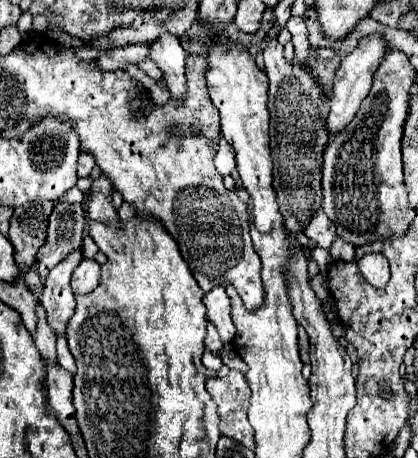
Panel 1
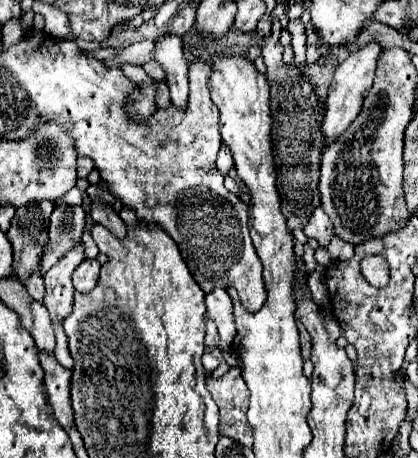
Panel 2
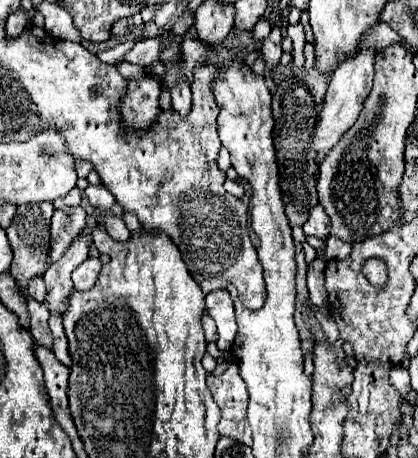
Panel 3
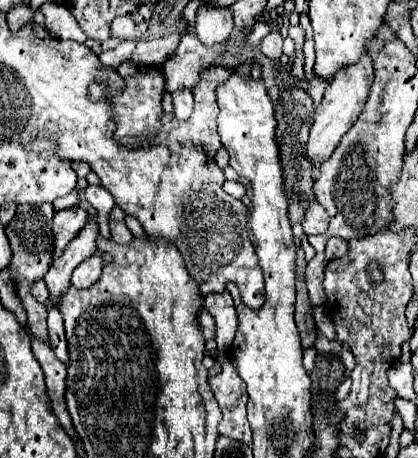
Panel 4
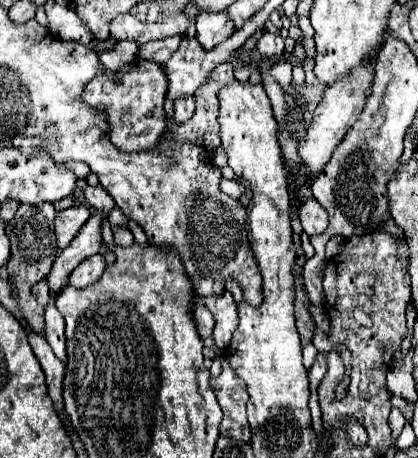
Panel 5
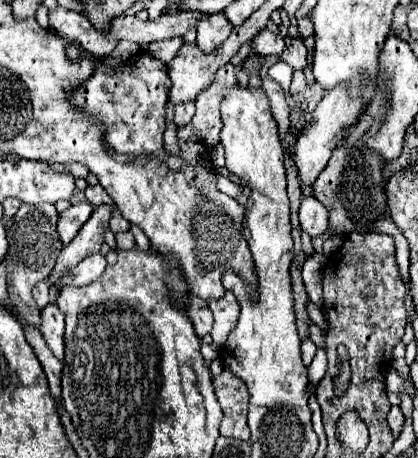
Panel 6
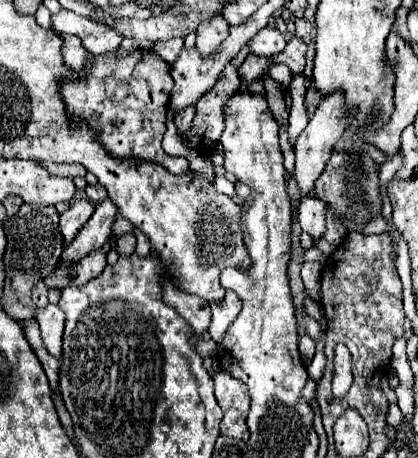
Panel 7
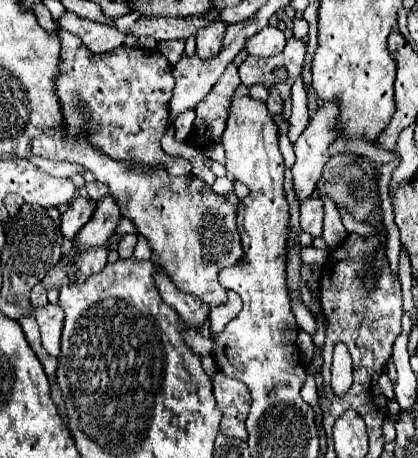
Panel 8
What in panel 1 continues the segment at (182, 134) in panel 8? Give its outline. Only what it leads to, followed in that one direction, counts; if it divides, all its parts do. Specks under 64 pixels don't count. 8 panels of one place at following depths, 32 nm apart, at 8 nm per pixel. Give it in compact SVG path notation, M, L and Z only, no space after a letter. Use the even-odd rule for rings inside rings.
M162 32L154 46L150 48L152 60L162 68L164 80L174 100L184 100L186 96L186 58L188 53L182 48L178 36Z

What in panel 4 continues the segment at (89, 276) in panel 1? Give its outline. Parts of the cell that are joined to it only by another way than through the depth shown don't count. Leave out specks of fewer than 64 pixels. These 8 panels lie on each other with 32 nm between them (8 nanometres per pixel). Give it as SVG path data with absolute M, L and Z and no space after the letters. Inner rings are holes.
M100 254L90 256L88 260L84 260L74 270L74 274L72 274L72 286L76 286L76 288L88 288L88 286L92 286L100 278L102 268L104 268L104 262L102 262Z

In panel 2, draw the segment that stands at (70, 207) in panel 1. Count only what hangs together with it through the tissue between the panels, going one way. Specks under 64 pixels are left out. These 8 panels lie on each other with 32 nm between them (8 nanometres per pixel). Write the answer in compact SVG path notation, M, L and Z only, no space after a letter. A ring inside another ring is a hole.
M58 206L50 218L50 242L42 260L42 274L54 266L64 252L68 252L80 238L86 226L86 212L82 206Z

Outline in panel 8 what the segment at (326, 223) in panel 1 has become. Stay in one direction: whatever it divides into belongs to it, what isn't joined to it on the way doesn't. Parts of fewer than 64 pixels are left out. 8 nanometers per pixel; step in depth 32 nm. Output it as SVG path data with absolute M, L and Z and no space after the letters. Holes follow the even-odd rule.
M312 196L300 204L300 226L304 232L310 236L320 236L322 234L322 220L324 220L324 208L322 200Z

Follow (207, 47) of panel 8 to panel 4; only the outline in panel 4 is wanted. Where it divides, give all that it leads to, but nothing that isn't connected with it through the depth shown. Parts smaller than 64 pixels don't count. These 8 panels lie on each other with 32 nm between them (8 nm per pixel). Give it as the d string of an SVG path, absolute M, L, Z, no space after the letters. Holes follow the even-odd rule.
M198 8L196 14L196 36L204 46L214 46L228 40L234 28L230 8Z

